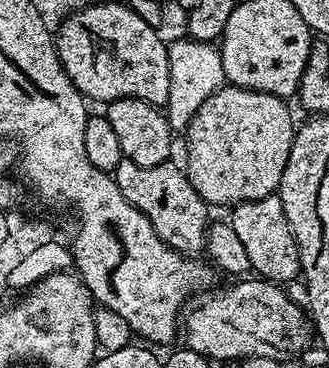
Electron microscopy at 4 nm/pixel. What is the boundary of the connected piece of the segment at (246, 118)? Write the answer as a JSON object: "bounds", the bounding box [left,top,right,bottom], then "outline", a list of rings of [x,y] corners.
{"bounds":[186,84,296,207],"outline":[[[225,84],[223,89],[219,89],[214,95],[210,95],[210,99],[206,99],[206,103],[202,103],[202,107],[198,107],[194,119],[188,124],[186,130],[186,136],[188,136],[188,165],[186,164],[186,172],[194,191],[198,191],[198,195],[202,195],[202,199],[207,201],[209,206],[228,205],[227,207],[235,207],[241,205],[243,201],[257,201],[263,197],[271,197],[279,190],[282,171],[286,171],[286,159],[290,159],[292,140],[296,138],[296,129],[294,124],[292,125],[292,113],[288,110],[288,105],[289,102],[283,97],[275,97],[262,91]]]}

